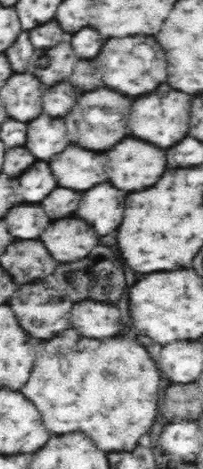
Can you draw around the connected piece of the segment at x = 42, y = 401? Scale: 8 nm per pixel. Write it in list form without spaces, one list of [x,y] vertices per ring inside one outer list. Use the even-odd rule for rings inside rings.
[[[112,337],[98,341],[94,339],[94,349],[86,351],[68,351],[44,357],[40,351],[34,371],[28,383],[20,389],[40,411],[42,423],[52,433],[72,433],[82,431],[94,439],[100,449],[126,449],[132,451],[138,445],[138,439],[150,433],[154,419],[158,415],[158,385],[160,373],[154,367],[154,359],[148,351],[128,337]]]

